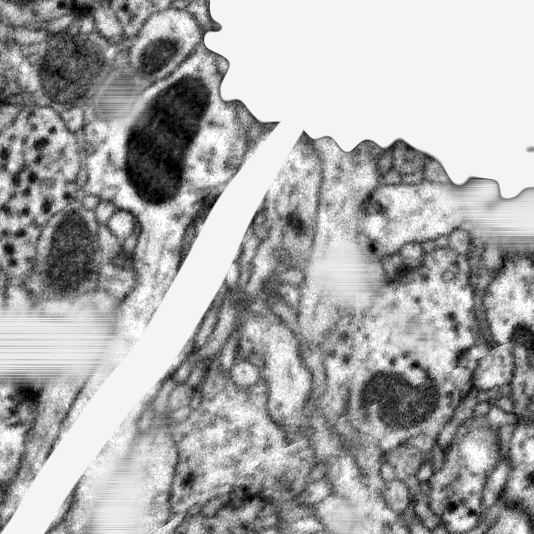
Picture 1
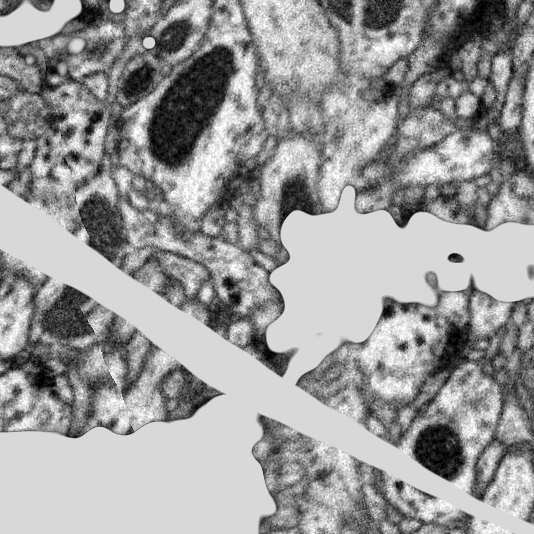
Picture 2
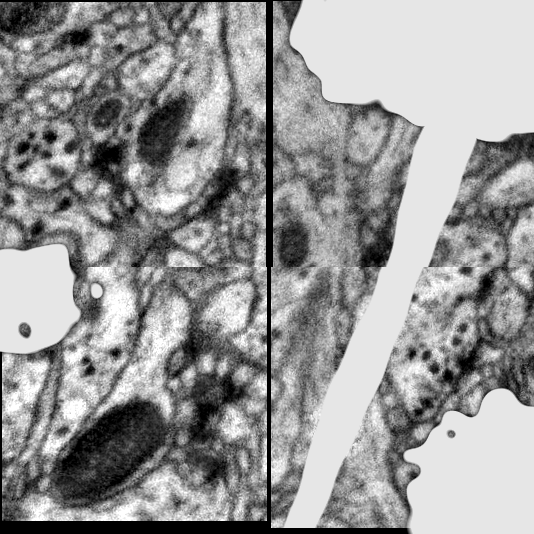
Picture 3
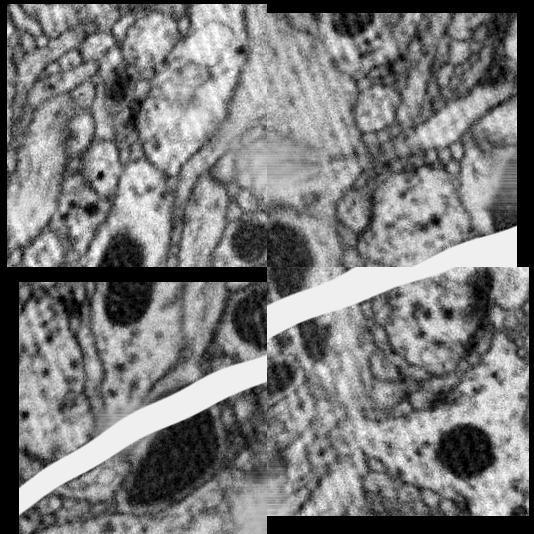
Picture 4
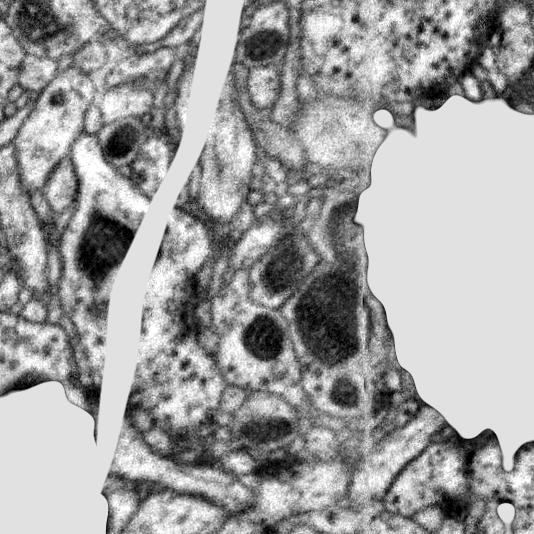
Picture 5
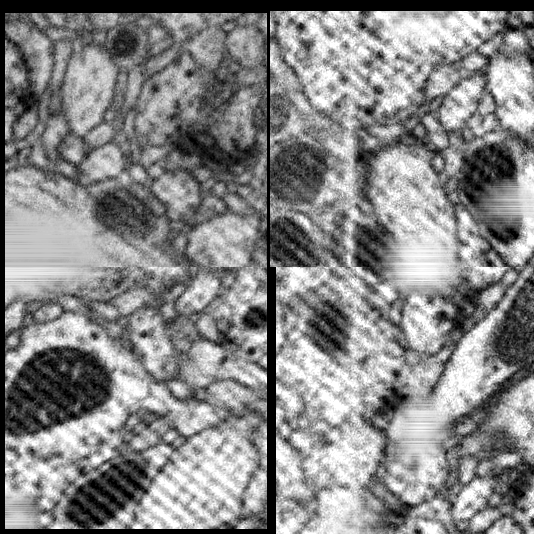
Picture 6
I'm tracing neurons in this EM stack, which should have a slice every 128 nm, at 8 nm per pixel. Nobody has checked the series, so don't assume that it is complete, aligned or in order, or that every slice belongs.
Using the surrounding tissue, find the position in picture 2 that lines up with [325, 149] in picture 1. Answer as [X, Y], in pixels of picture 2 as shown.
[332, 109]

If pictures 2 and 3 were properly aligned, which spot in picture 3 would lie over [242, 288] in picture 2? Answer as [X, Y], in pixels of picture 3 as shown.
[221, 294]

